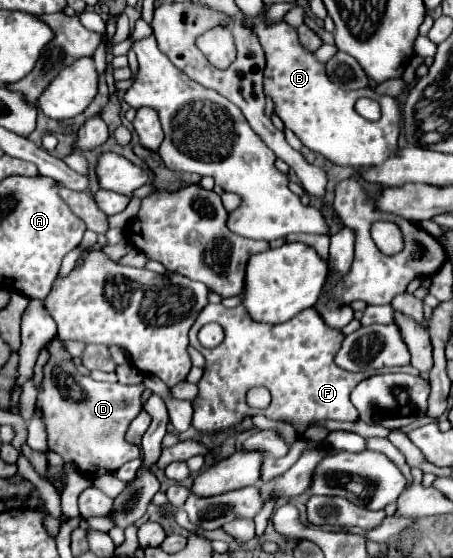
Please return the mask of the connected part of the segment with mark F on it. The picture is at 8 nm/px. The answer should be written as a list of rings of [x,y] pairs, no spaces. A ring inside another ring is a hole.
[[[222,303],[206,305],[190,329],[190,345],[206,359],[204,375],[198,383],[198,397],[192,401],[192,427],[200,433],[214,435],[260,413],[268,419],[290,423],[300,439],[316,421],[358,421],[350,391],[362,381],[362,371],[350,373],[334,363],[342,341],[342,331],[328,327],[318,309],[304,309],[294,321],[286,321],[286,325],[258,325],[246,317],[242,305],[234,309],[226,309]],[[208,321],[222,325],[226,335],[214,349],[202,347],[196,337],[200,327]],[[258,385],[266,387],[272,395],[272,403],[262,411],[246,405],[246,391]]]

